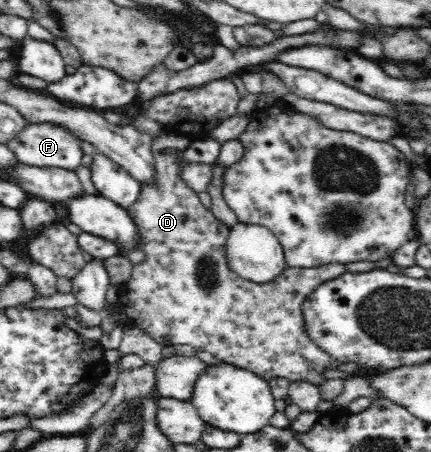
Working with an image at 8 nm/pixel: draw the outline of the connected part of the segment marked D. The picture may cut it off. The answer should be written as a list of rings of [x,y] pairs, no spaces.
[[[164,150],[155,155],[154,164],[154,182],[142,182],[141,191],[139,192],[138,200],[134,205],[127,209],[128,215],[132,218],[137,226],[137,238],[139,249],[145,254],[145,258],[141,263],[133,265],[130,280],[119,291],[118,305],[120,309],[129,317],[129,325],[138,327],[142,331],[148,333],[152,339],[160,343],[160,345],[175,345],[175,344],[190,344],[198,351],[210,352],[214,358],[222,360],[224,363],[230,363],[243,369],[254,371],[258,376],[265,378],[287,378],[294,381],[306,381],[313,385],[321,385],[326,381],[324,370],[329,369],[332,364],[332,357],[326,351],[320,349],[310,335],[306,333],[306,321],[302,315],[302,304],[306,300],[307,294],[310,294],[322,282],[328,282],[334,278],[338,278],[347,272],[345,265],[342,263],[328,263],[314,268],[290,268],[286,266],[283,272],[275,278],[273,282],[267,284],[256,284],[248,280],[244,280],[234,273],[228,264],[226,258],[226,239],[229,235],[230,227],[222,223],[218,218],[215,218],[211,208],[205,208],[200,202],[198,193],[194,189],[190,189],[182,177],[181,168],[182,158],[176,150]]]

